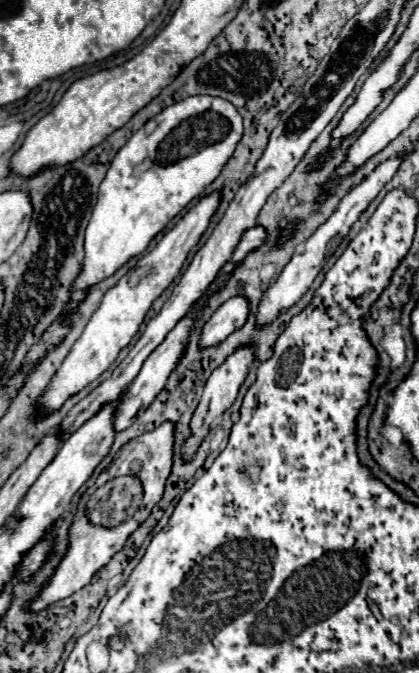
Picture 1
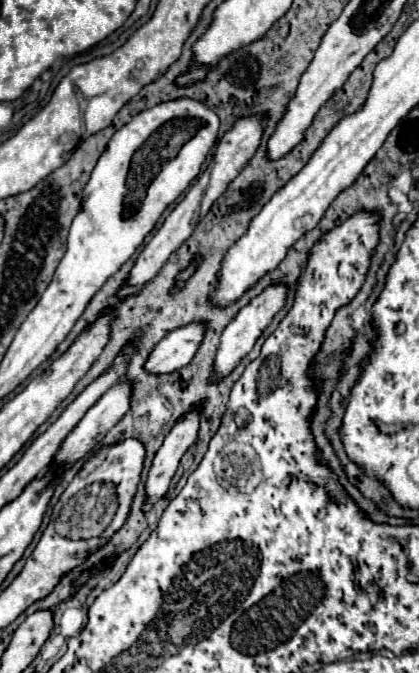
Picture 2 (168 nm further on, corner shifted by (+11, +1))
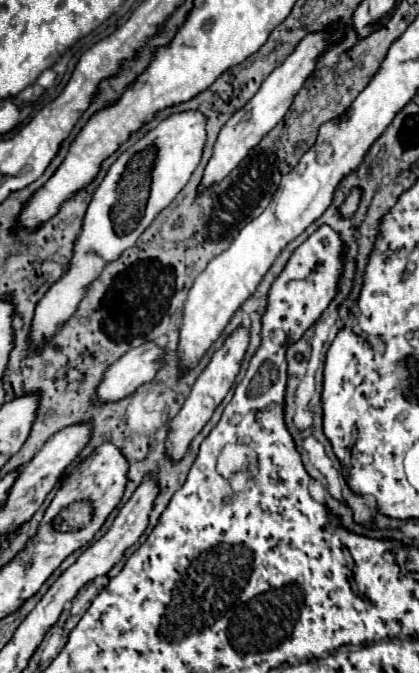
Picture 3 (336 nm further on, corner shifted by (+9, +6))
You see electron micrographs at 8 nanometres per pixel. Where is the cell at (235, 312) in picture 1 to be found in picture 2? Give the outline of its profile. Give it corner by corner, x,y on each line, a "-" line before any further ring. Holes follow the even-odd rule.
199,322
169,332
161,342
153,346
145,362
145,372
167,374
187,366
201,344
203,332
205,326

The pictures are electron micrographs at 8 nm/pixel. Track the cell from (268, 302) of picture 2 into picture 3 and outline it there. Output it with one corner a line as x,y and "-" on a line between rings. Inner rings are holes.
239,325
225,341
223,345
213,353
209,365
203,369
203,373
197,377
193,389
191,389
191,395
187,397
183,409
179,411
179,415
171,421
171,427
169,427
169,441
173,445
173,451
171,451
171,457
177,461
185,455
189,443
193,441
193,437
203,429
203,425
209,421
211,413
215,411
215,407
223,401
223,397
227,395
227,391
231,389
237,373
239,373
239,367
241,367
241,361
247,353
247,347
249,347
249,327
245,325

